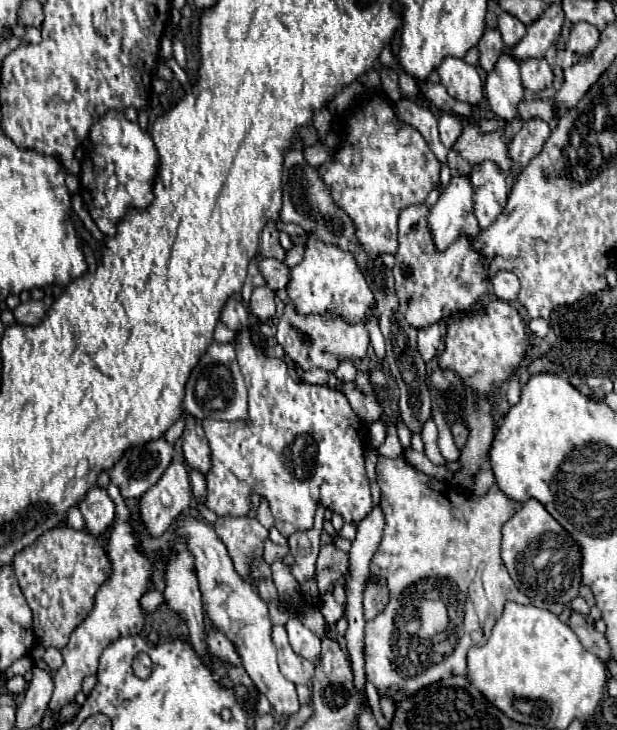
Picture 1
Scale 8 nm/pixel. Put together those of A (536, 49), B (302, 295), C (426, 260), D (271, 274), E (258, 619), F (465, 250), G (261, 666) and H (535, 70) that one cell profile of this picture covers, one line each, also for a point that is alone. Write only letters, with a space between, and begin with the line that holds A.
A
B
C F
D
E G
H

